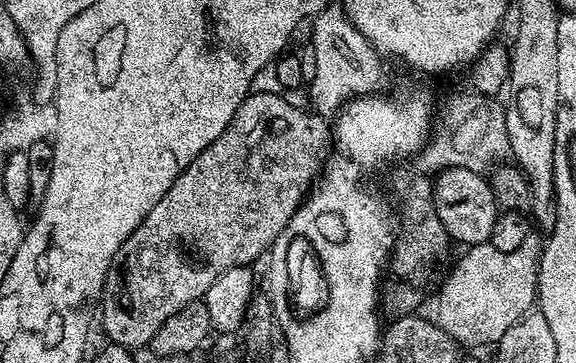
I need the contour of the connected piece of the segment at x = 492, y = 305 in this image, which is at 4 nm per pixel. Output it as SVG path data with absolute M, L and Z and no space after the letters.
M530 231L522 245L516 250L496 250L493 244L470 245L464 252L463 258L456 264L451 274L443 284L439 302L437 304L437 323L458 345L489 346L501 340L507 332L521 318L530 311L536 303L537 270L543 238L538 231Z

